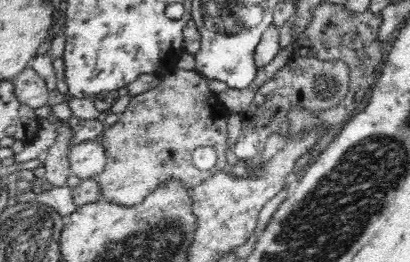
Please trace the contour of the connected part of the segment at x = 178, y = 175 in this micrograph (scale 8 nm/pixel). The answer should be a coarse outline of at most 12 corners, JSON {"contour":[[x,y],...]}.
{"contour":[[195,69],[132,97],[98,138],[100,200],[134,206],[214,172],[230,115]]}

